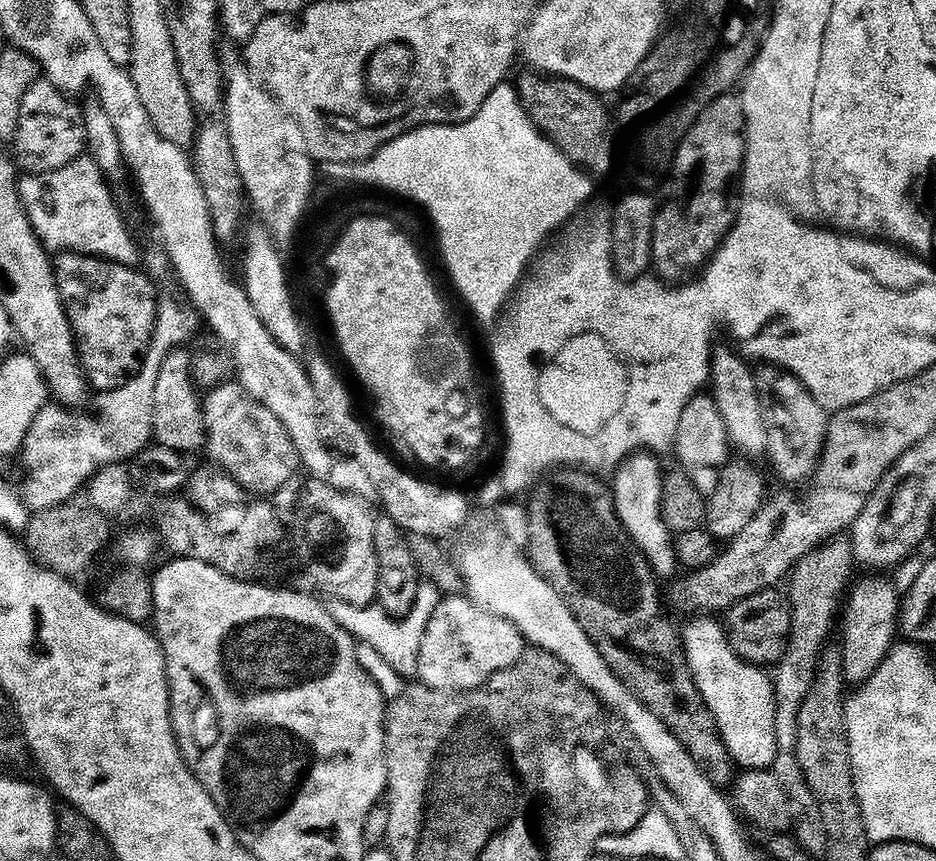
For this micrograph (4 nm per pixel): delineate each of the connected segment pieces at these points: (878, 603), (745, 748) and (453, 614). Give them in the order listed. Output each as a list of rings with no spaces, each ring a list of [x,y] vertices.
[[[869,575],[869,580],[864,580],[856,589],[852,592],[852,597],[847,597],[846,607],[842,612],[842,620],[844,616],[844,644],[842,643],[842,651],[844,654],[844,678],[845,681],[852,682],[854,680],[856,684],[863,683],[868,680],[880,668],[880,663],[883,662],[885,657],[894,647],[894,641],[898,636],[897,629],[893,627],[898,620],[898,609],[901,607],[902,600],[896,592],[887,584],[879,575]]]
[[[692,618],[689,620],[692,621],[685,628],[682,628],[682,640],[684,636],[682,652],[687,657],[687,668],[691,672],[695,686],[709,708],[709,712],[715,718],[720,739],[723,741],[732,762],[744,770],[771,769],[776,763],[776,697],[773,681],[770,676],[764,673],[767,671],[740,659],[739,655],[729,647],[725,629],[721,625],[720,629],[712,621],[715,619]]]
[[[464,594],[441,599],[416,653],[415,679],[430,689],[469,692],[494,674],[514,666],[524,656],[526,641],[508,620],[480,608]]]

